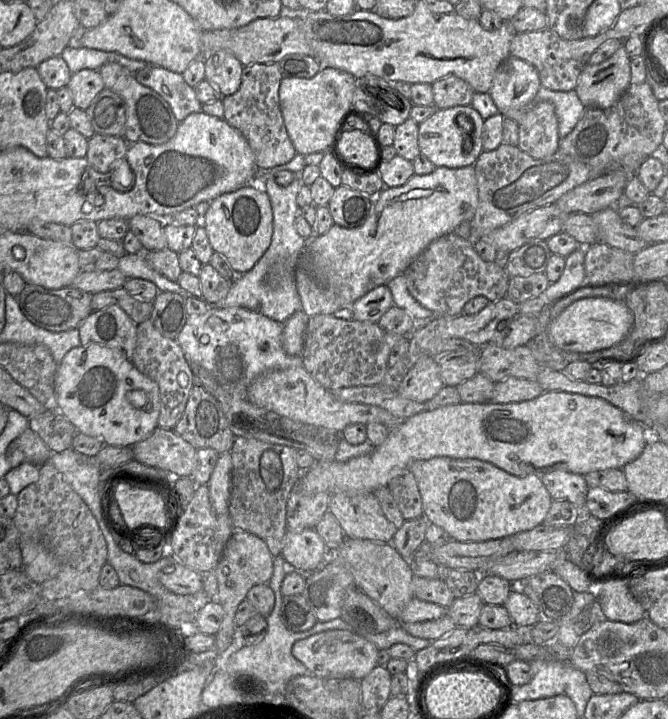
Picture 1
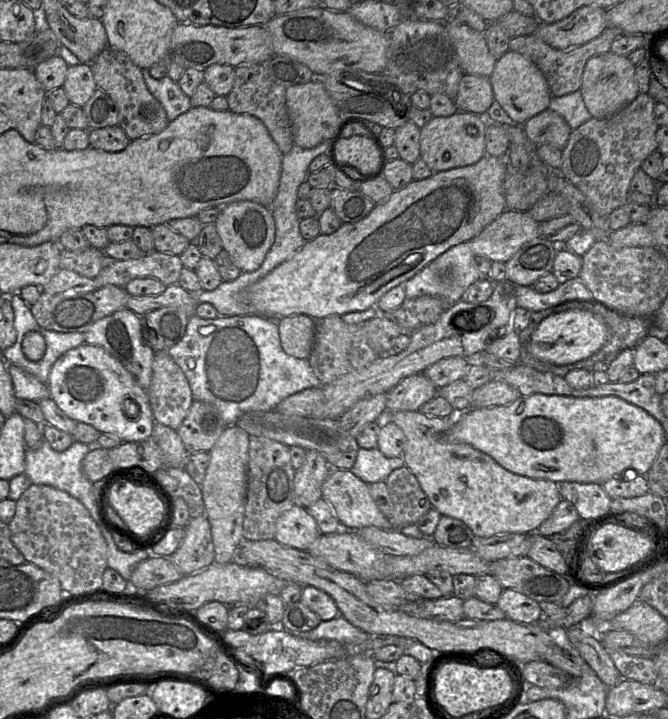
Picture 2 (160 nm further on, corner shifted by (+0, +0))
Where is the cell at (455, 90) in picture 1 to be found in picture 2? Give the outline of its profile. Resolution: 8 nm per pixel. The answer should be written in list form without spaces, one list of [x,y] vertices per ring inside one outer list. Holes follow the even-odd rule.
[[[465,74],[458,86],[453,102],[458,111],[485,115],[494,101],[489,77]]]

